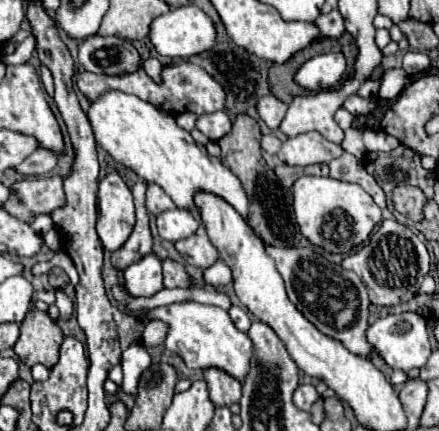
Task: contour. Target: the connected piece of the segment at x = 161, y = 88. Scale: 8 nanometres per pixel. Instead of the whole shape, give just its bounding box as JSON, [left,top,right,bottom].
[77,63,225,115]

